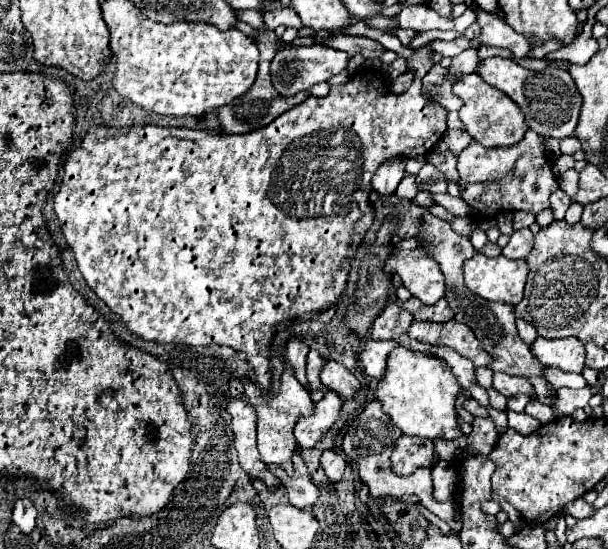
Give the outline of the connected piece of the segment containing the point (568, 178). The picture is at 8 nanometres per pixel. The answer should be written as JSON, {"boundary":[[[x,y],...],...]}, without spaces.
{"boundary":[[[569,169],[569,171],[561,173],[561,175],[559,175],[559,187],[561,187],[569,197],[573,197],[573,195],[577,193],[577,189],[579,189],[579,173],[577,173],[575,169]]]}

